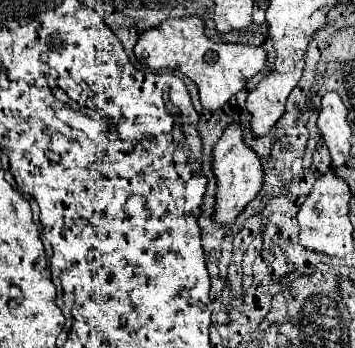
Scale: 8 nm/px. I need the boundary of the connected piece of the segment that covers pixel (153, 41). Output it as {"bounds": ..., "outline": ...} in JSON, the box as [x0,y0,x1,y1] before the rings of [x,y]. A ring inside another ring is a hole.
{"bounds":[133,17,265,111],"outline":[[[199,17],[165,19],[161,25],[139,35],[133,53],[141,65],[147,65],[151,69],[169,67],[187,75],[197,85],[201,105],[205,105],[207,111],[221,109],[265,65],[263,47],[215,43],[205,37],[203,21]]]}

